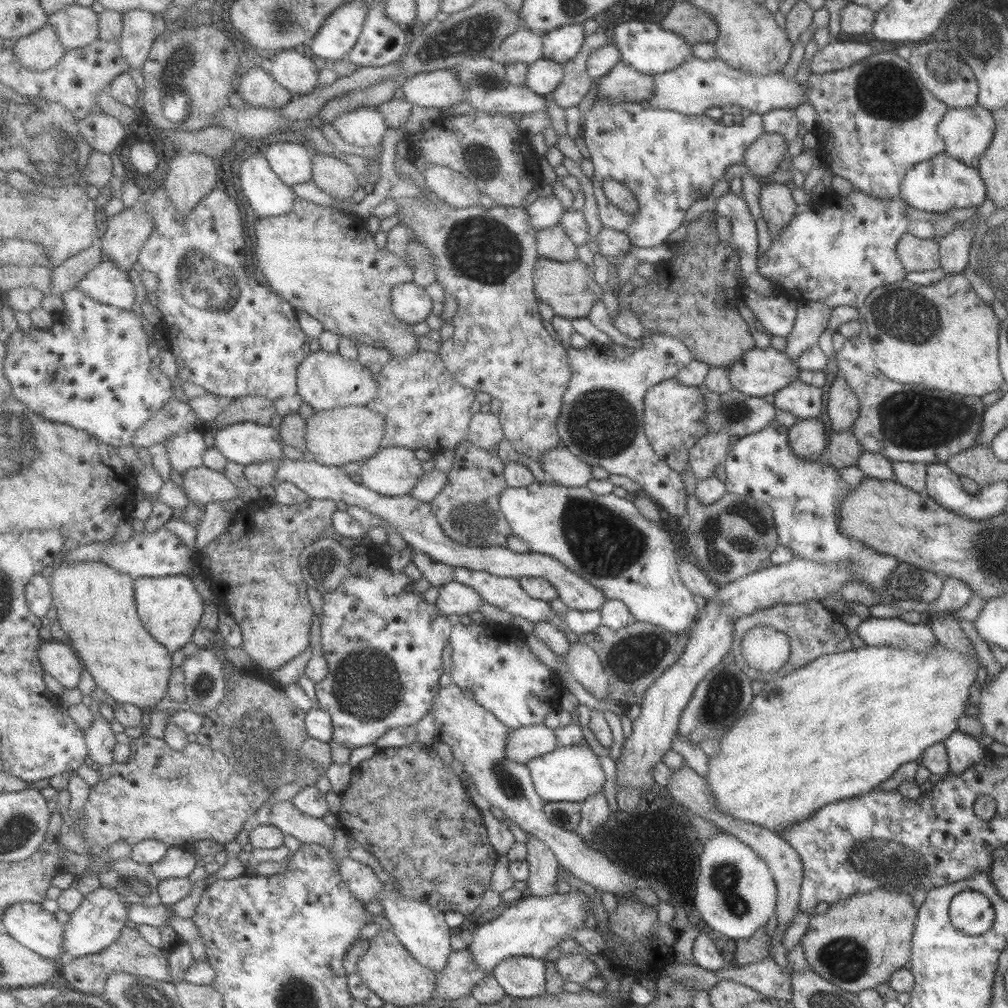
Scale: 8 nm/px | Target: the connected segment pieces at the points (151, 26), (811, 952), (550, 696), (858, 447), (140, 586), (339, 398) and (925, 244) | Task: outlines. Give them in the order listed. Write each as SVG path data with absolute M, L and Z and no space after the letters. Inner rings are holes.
M136 9L125 14L125 31L120 43L130 68L143 70L151 60L160 35L156 28L156 13Z
M883 888L856 893L849 899L845 898L830 905L826 913L811 914L808 929L799 944L802 945L809 968L824 980L852 993L875 989L879 984L889 982L891 976L897 970L904 968L906 962L911 959L912 933L918 913L919 908L912 905L910 894L897 894Z
M458 623L451 639L454 682L465 691L472 690L480 704L514 731L544 725L550 712L560 708L560 700L567 691L557 673L542 662L528 641L528 635L514 625L482 623Z
M848 429L833 432L827 445L830 452L829 464L836 469L856 465L864 452L860 441Z
M174 574L166 577L138 577L136 599L142 621L151 634L172 652L182 651L189 642L194 642L196 632L206 614L206 599L200 595L190 575Z
M322 348L314 351L300 367L299 392L314 410L330 410L348 405L368 406L380 397L380 391L378 374L374 374L362 362L346 358L340 352L328 352Z
M907 232L900 237L896 252L906 272L926 272L941 267L938 240L918 238Z

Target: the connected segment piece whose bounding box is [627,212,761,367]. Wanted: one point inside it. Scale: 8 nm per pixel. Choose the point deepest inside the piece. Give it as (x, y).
(694, 296)

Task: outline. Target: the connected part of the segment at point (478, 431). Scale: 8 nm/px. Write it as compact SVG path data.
M479 412L475 414L471 424L468 440L484 450L498 450L506 440L507 434L501 416L493 413Z

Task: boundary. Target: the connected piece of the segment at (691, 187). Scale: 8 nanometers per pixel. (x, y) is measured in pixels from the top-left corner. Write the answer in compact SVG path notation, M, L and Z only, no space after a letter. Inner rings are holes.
M604 99L595 100L594 106L586 114L584 138L591 152L594 174L590 179L593 181L594 196L603 226L626 233L632 244L640 248L668 243L668 235L682 226L690 206L712 192L714 183L724 178L728 166L744 164L744 153L764 133L763 116L751 113L742 120L742 124L724 126L721 121L710 119L705 114L686 116L672 110L656 110L644 101L612 103ZM610 178L632 191L638 200L635 214L626 213L607 200L603 191L603 180Z

